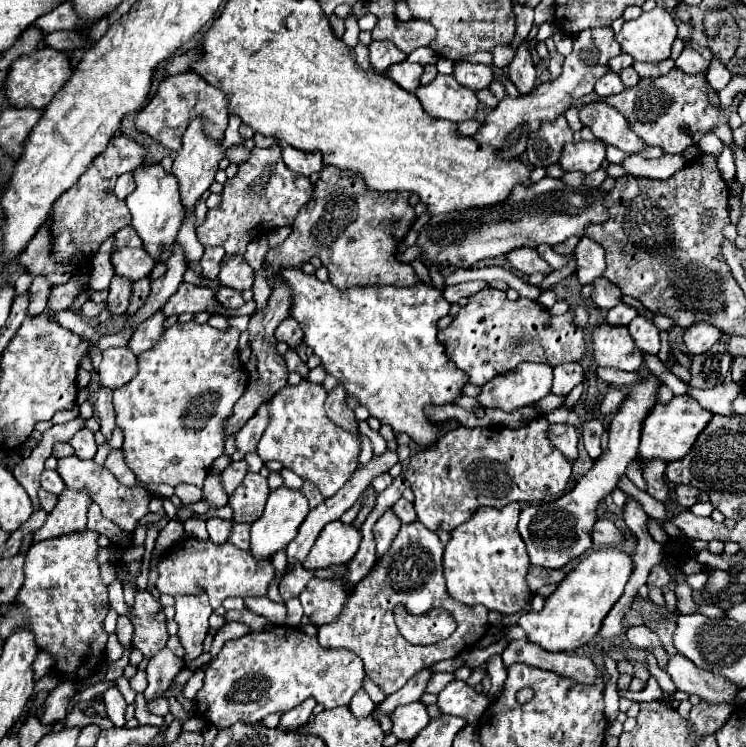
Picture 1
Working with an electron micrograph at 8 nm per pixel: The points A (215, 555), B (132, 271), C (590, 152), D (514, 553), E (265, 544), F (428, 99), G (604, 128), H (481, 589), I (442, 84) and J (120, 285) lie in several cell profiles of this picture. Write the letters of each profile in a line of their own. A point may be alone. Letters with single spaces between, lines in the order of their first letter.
A
B
C
D H
E
F I
G
J

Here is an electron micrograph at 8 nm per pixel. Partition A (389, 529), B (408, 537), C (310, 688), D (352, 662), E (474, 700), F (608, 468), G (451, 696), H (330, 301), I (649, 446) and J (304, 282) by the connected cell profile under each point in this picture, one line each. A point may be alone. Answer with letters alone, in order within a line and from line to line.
A
B
C D
E G
F
H J
I

